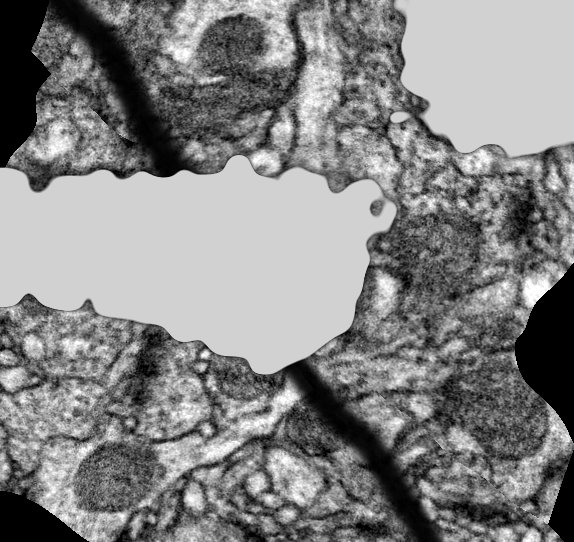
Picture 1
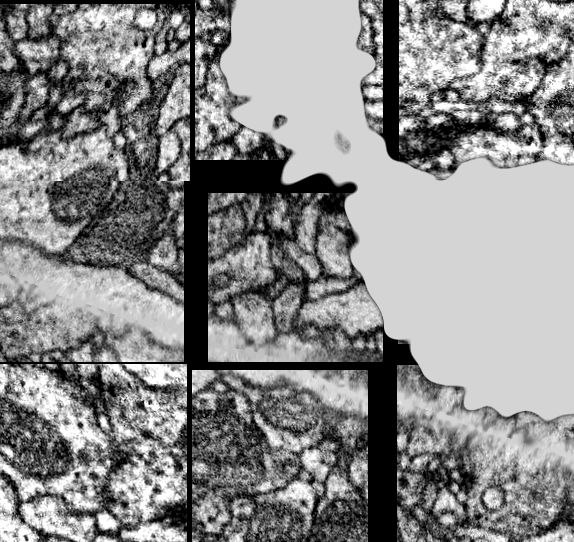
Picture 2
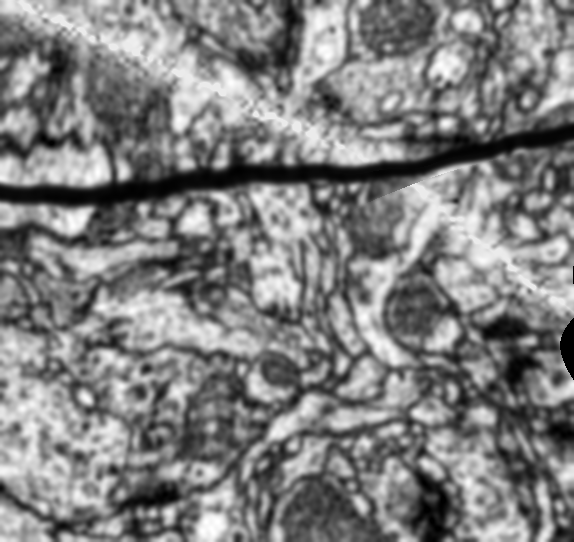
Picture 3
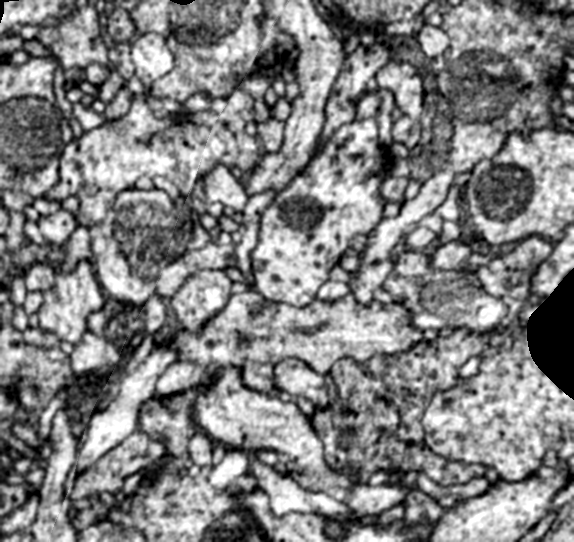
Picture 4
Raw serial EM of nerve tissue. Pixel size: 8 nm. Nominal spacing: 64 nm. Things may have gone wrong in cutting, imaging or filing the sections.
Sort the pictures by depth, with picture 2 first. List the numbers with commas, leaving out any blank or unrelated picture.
2, 1, 3, 4

